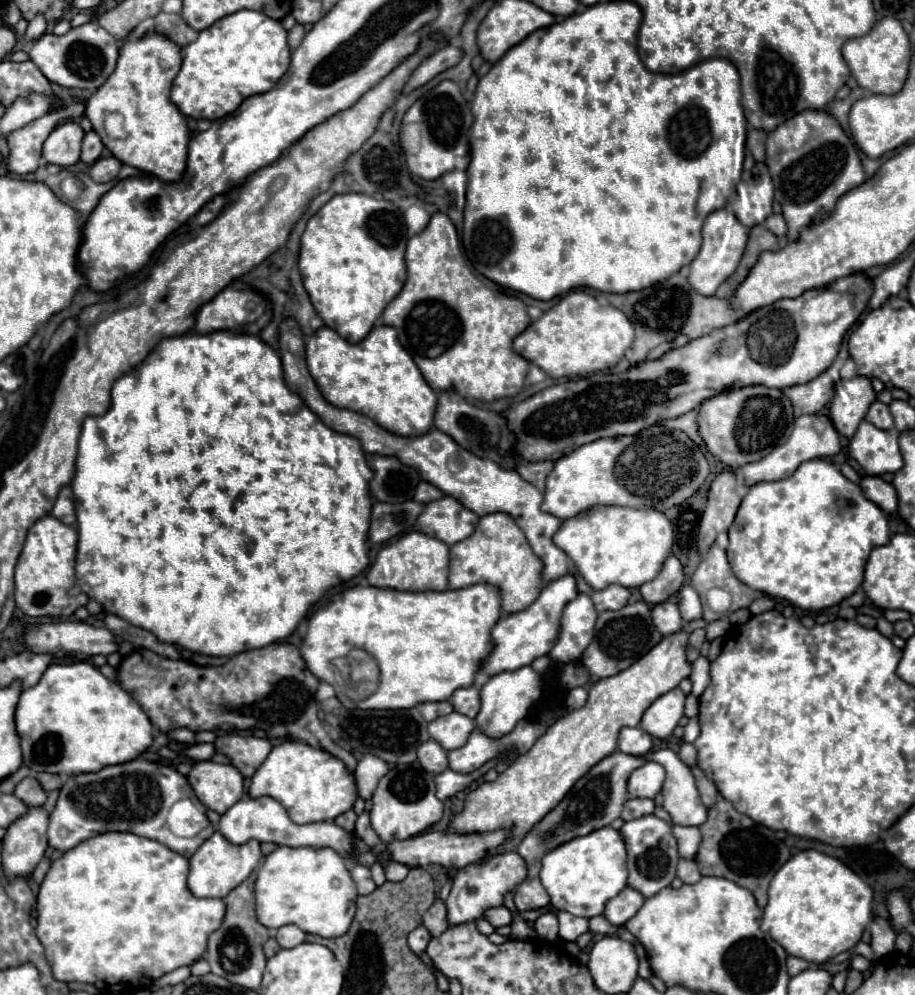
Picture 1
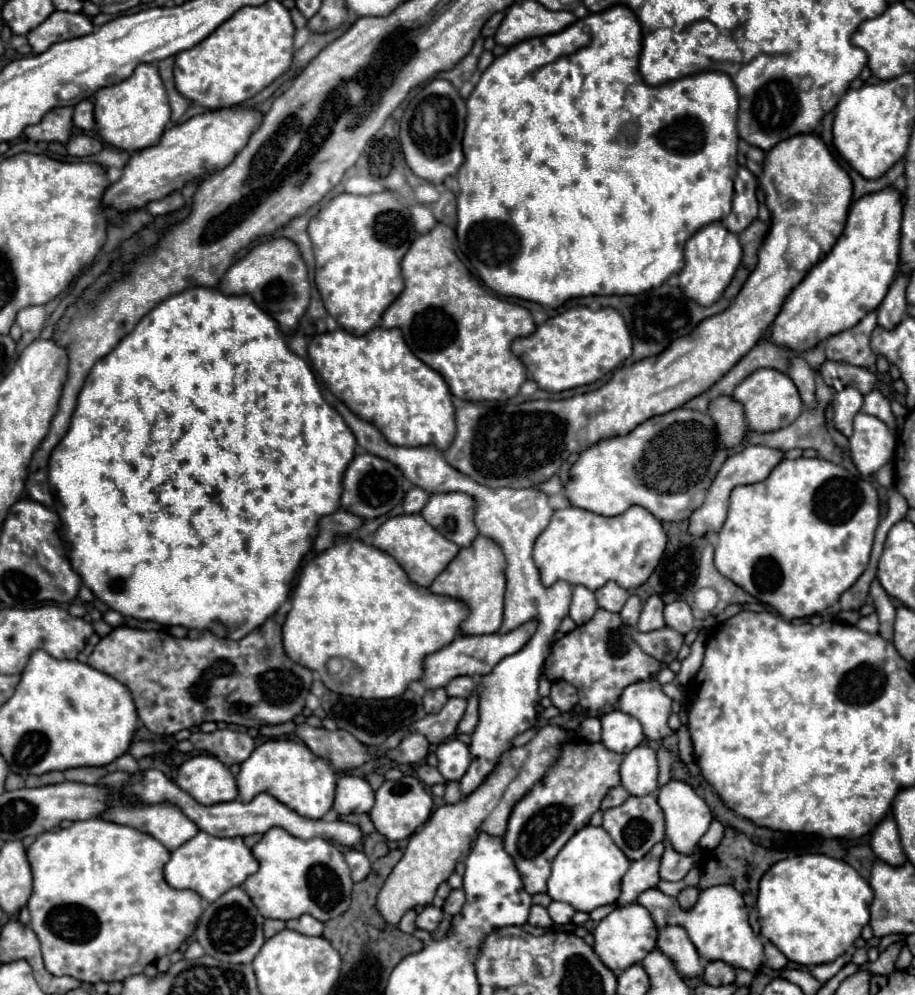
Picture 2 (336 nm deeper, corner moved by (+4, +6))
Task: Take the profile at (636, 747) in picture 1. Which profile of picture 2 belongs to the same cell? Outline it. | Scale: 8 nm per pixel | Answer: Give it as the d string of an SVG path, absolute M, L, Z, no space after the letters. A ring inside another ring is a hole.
M612 711L600 717L602 721L602 745L614 753L628 753L642 743L642 725L622 711Z

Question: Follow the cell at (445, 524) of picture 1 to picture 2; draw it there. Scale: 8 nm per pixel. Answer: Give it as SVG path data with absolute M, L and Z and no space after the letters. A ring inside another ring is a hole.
M434 493L422 509L422 517L458 547L468 547L478 535L474 525L476 503L466 493Z

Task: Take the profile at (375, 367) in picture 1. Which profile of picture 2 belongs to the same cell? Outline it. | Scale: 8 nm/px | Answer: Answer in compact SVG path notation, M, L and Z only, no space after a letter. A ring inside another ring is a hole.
M374 327L362 337L342 329L316 335L308 355L326 388L354 415L380 429L390 445L434 445L438 451L452 445L456 435L452 393L444 377L410 351L400 329Z

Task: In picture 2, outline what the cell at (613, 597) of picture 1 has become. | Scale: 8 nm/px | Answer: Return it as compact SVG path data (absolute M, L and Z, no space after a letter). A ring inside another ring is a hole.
M608 581L604 587L600 587L596 591L598 607L602 607L606 611L612 611L612 613L618 613L624 607L624 603L626 603L628 597L630 597L630 591L628 589L622 589L614 581Z

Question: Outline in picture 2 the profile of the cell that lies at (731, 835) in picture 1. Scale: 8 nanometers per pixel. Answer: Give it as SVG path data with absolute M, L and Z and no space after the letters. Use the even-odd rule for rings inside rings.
M726 829L726 835L722 839L722 843L712 851L710 859L704 865L704 877L700 881L700 889L708 889L714 885L732 885L746 901L748 913L750 913L750 925L754 929L754 933L760 933L760 925L758 925L758 911L756 911L756 895L758 895L758 883L760 877L780 859L784 859L786 853L784 851L774 851L774 849L764 849L760 845L754 845L746 835L742 835L736 829Z

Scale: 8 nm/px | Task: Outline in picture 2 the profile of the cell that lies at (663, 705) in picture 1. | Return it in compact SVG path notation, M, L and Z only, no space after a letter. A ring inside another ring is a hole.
M656 679L628 685L618 701L618 709L636 717L642 723L648 739L664 739L672 733L668 727L672 699L662 691Z

